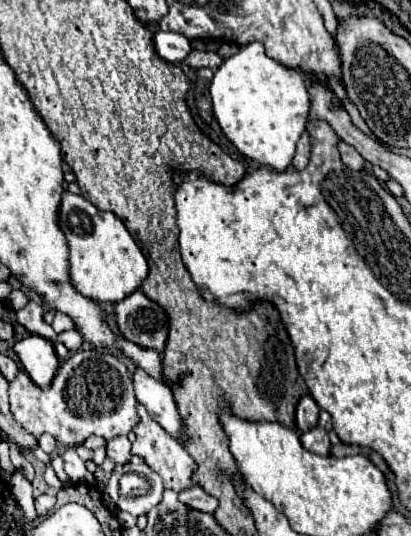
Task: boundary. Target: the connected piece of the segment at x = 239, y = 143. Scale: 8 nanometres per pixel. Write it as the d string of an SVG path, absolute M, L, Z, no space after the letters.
M251 42L247 46L241 46L241 50L231 58L223 60L223 64L215 70L215 76L209 86L209 94L213 104L213 116L221 126L221 132L243 156L263 166L271 166L273 170L279 172L283 172L291 164L295 156L295 146L301 134L305 132L305 124L309 116L309 94L307 94L305 80L299 72L287 70L279 62L267 58L261 42Z

